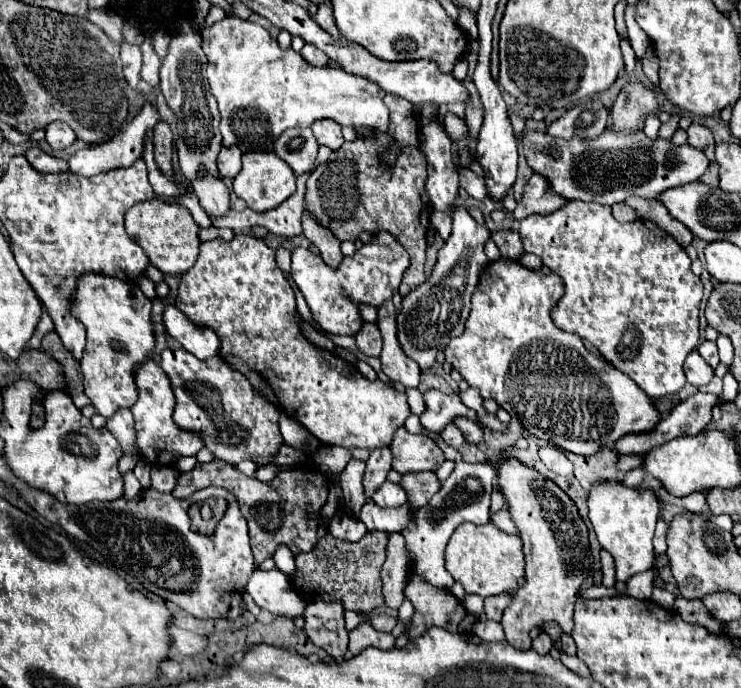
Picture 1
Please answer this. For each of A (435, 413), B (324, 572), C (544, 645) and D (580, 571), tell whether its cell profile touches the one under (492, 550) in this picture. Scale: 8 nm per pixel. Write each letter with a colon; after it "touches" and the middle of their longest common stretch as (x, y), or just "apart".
A: apart
B: apart
C: apart
D: touches (525, 564)

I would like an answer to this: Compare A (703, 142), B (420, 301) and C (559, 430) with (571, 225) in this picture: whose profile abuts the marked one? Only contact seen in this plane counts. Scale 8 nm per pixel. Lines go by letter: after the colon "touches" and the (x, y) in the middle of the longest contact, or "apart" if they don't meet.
A: apart
B: apart
C: touches (556, 303)

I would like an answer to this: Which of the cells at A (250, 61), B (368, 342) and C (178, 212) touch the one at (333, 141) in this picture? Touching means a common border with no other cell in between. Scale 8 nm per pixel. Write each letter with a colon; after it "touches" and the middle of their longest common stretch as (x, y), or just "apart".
A: touches (326, 118)
B: apart
C: apart

